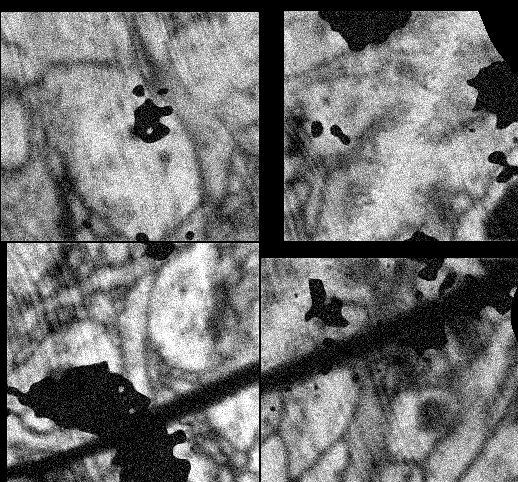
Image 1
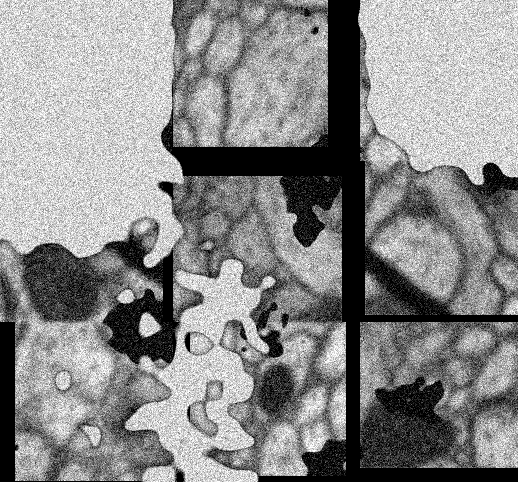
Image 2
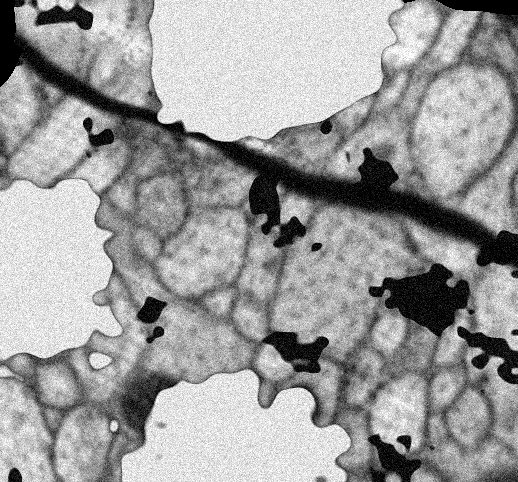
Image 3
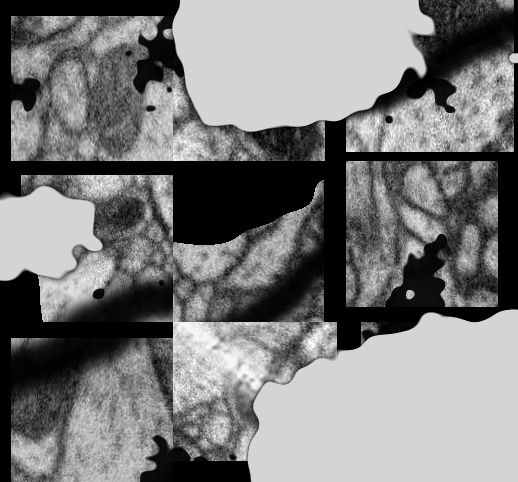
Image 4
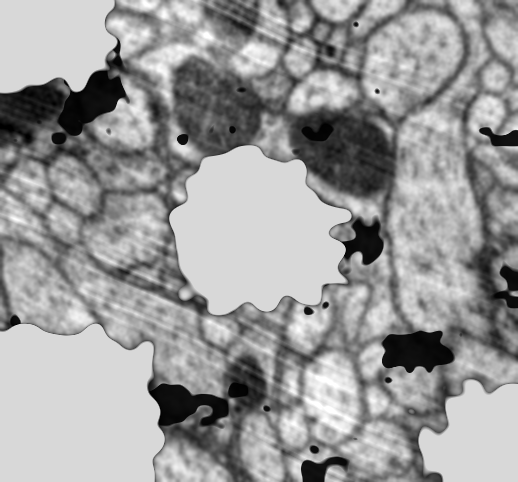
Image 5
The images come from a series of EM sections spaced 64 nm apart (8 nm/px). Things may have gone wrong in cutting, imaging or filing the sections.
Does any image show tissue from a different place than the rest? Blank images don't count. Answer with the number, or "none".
1

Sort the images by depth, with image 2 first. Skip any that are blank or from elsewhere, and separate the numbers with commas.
2, 5, 4, 3

